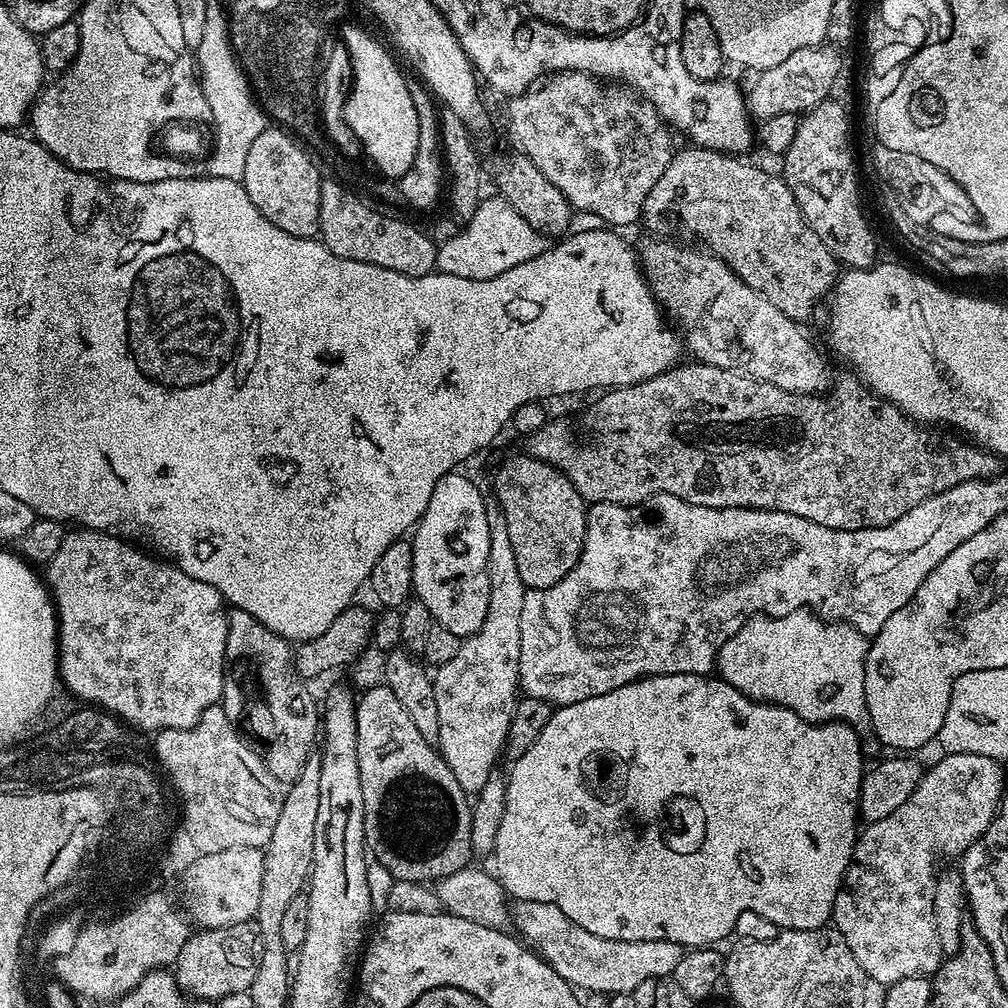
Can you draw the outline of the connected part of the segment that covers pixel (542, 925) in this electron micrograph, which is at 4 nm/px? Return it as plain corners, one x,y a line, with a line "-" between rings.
516,900
511,905
510,916
515,927
517,924
529,936
527,939
557,974
572,985
573,989
585,988
584,992
588,994
631,994
636,986
647,979
664,980
671,977
686,951
678,942
626,942
598,938
590,934
590,930
582,930
582,926
570,922
553,904

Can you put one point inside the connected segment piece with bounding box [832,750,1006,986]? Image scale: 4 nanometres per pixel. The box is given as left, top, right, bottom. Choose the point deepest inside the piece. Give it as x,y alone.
885,911

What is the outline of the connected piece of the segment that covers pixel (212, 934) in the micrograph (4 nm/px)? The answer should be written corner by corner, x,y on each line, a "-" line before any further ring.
251,923
205,928
189,935
174,963
174,975
181,992
197,1000
219,1002
235,992
249,991
256,974
257,936

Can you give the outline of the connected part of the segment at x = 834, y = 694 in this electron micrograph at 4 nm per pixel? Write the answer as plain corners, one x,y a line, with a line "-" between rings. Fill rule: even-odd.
812,610
791,612
785,616
753,615
744,621
735,634
728,639
716,655
715,671
752,700
765,704
777,704
794,710
811,724
839,722
860,726
869,719
868,699
864,689
864,658
868,655
869,641
858,630
843,622
829,622

